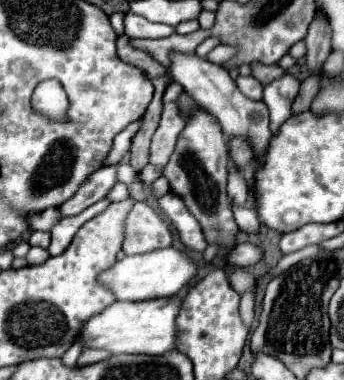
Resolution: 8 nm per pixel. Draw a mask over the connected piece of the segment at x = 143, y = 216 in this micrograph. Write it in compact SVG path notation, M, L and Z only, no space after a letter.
M138 201L126 219L124 253L148 253L172 245L174 235L170 225L146 203Z

